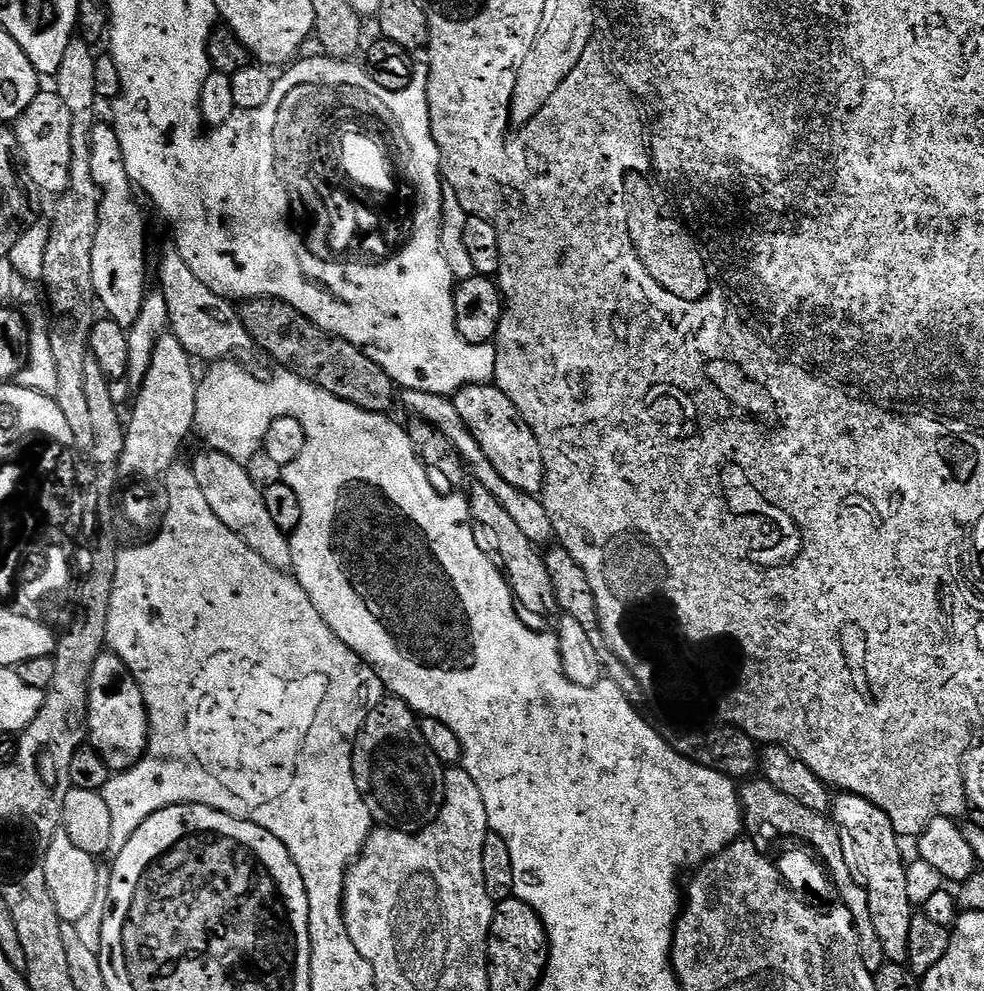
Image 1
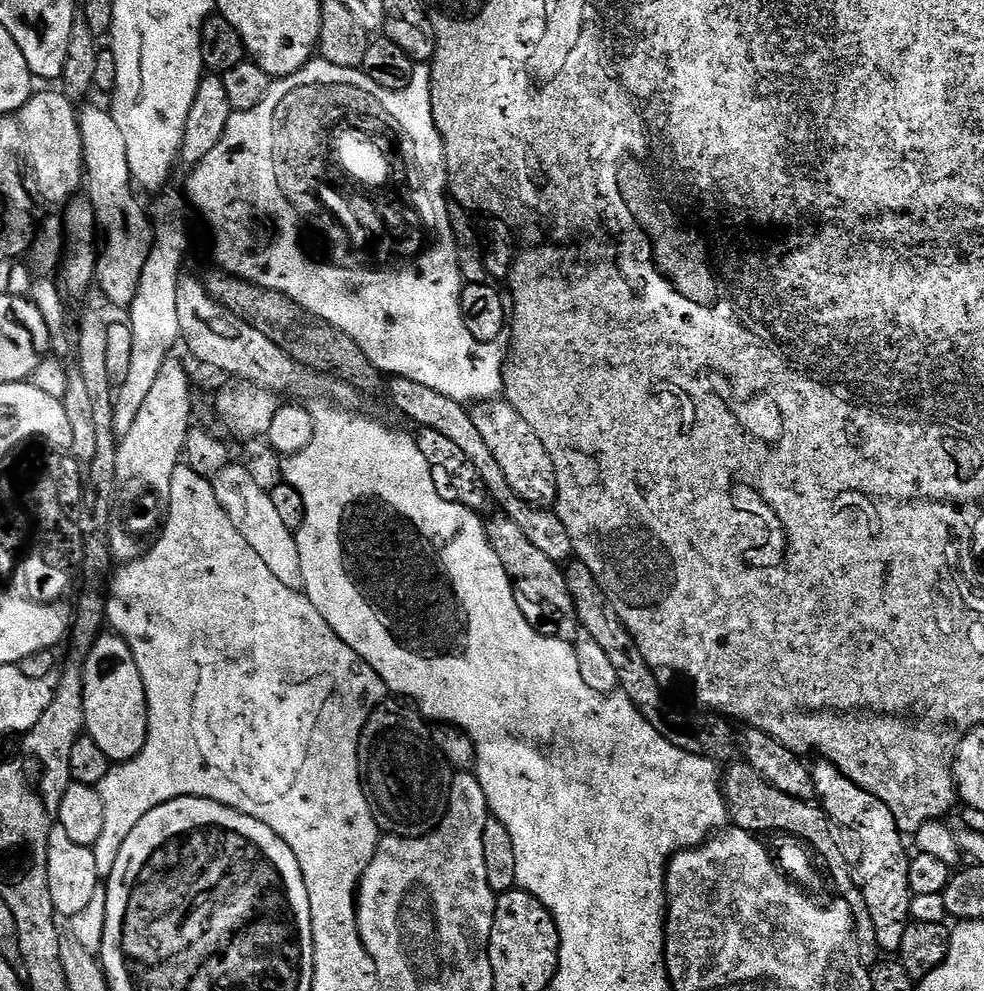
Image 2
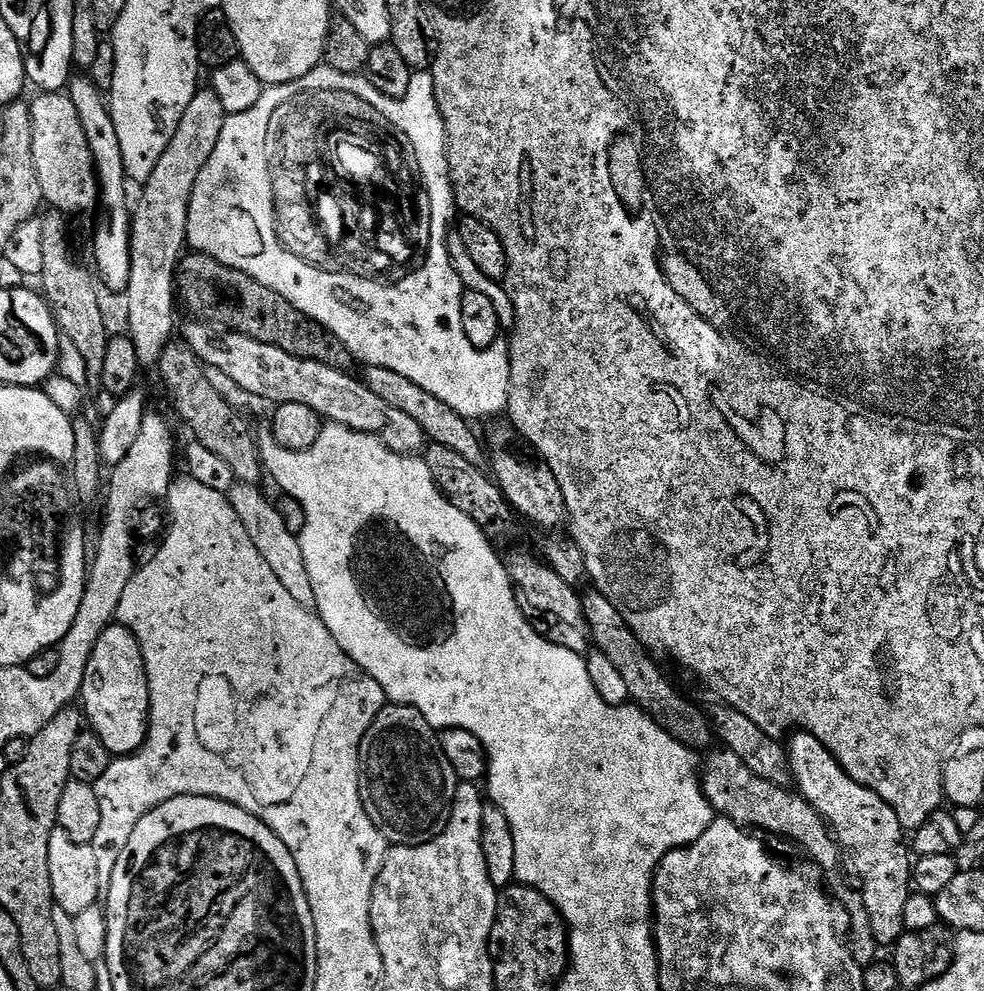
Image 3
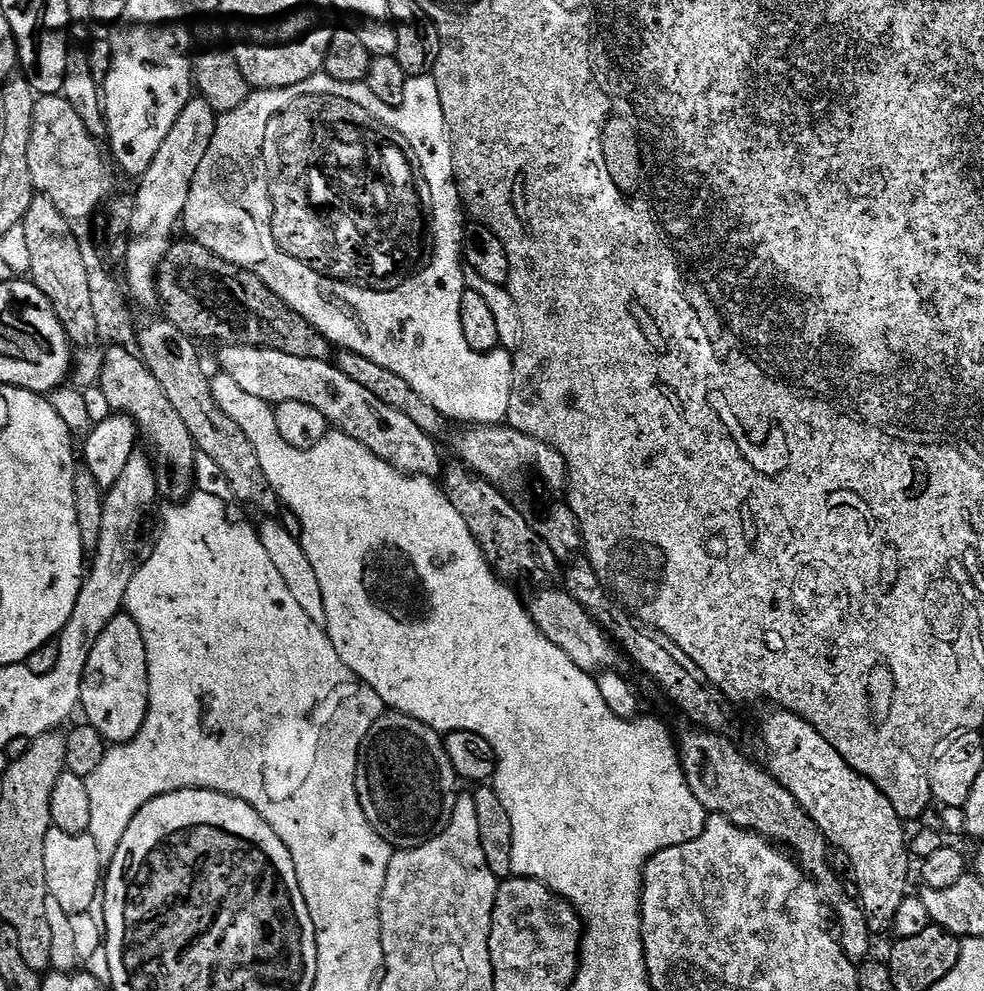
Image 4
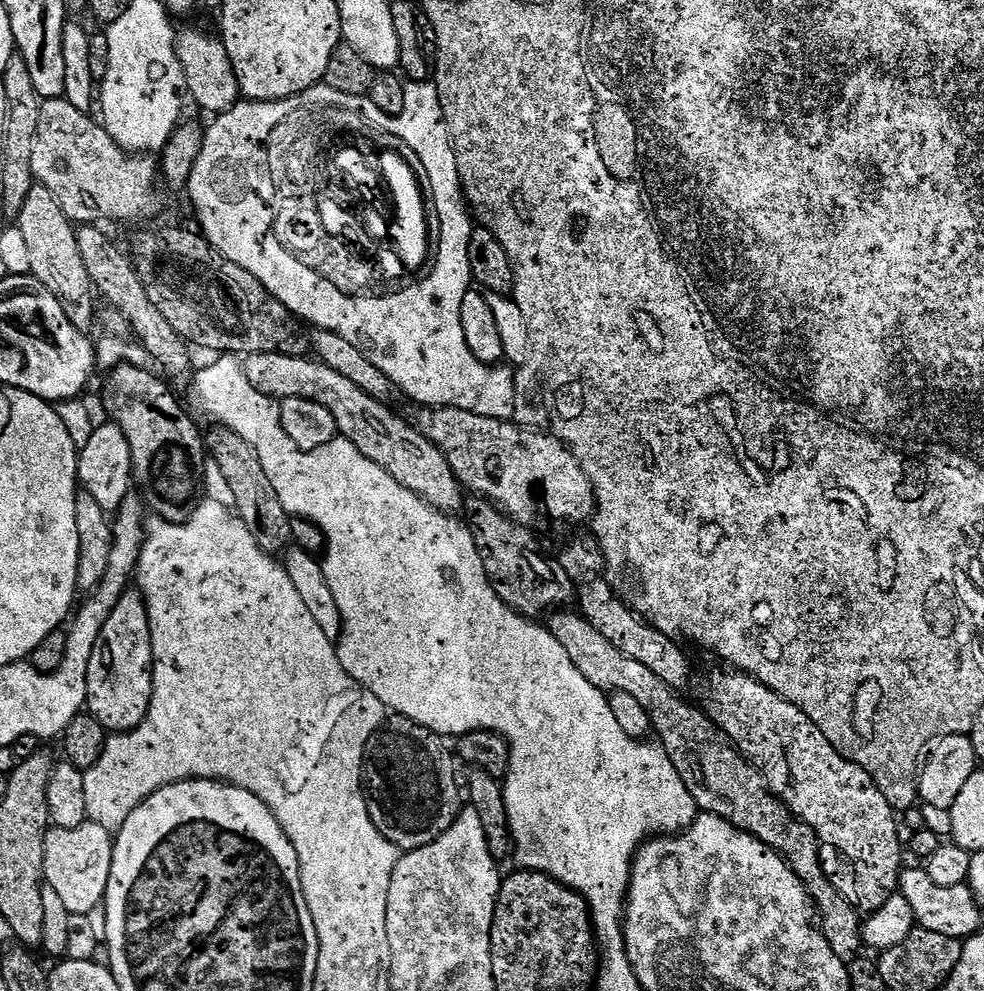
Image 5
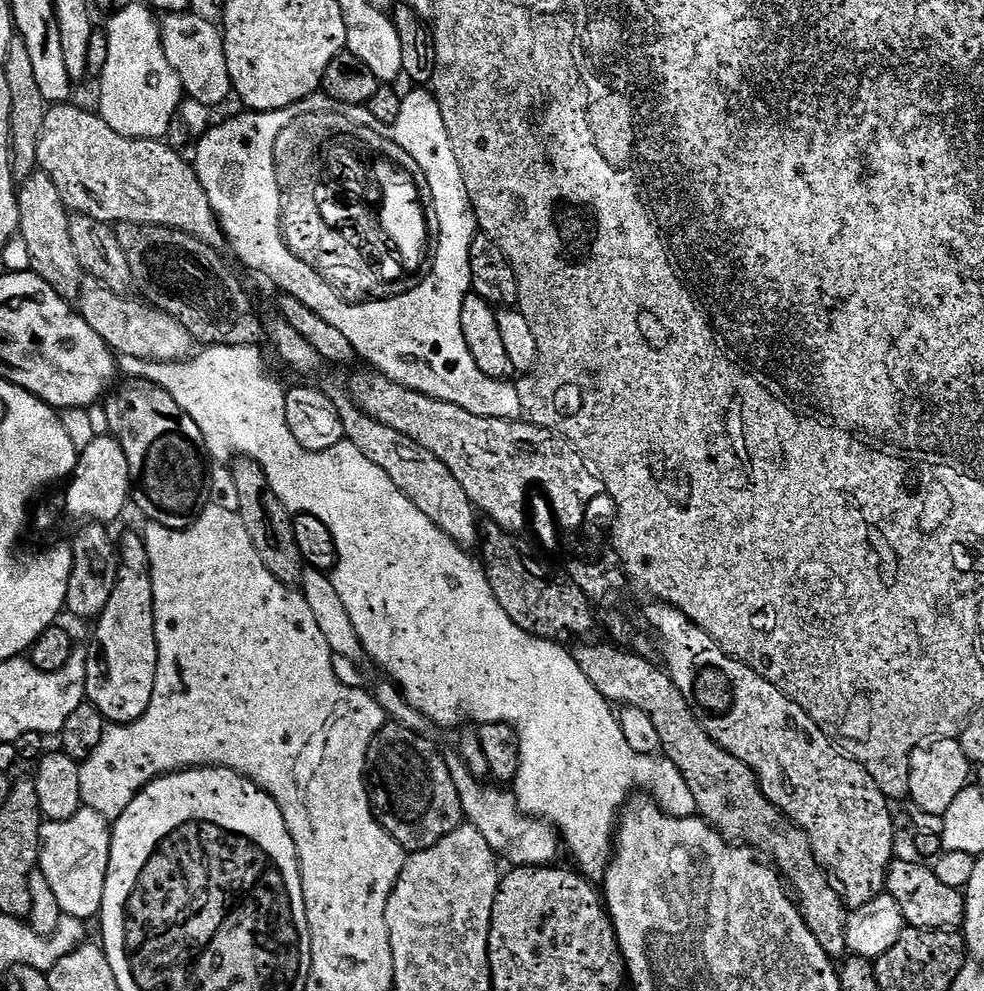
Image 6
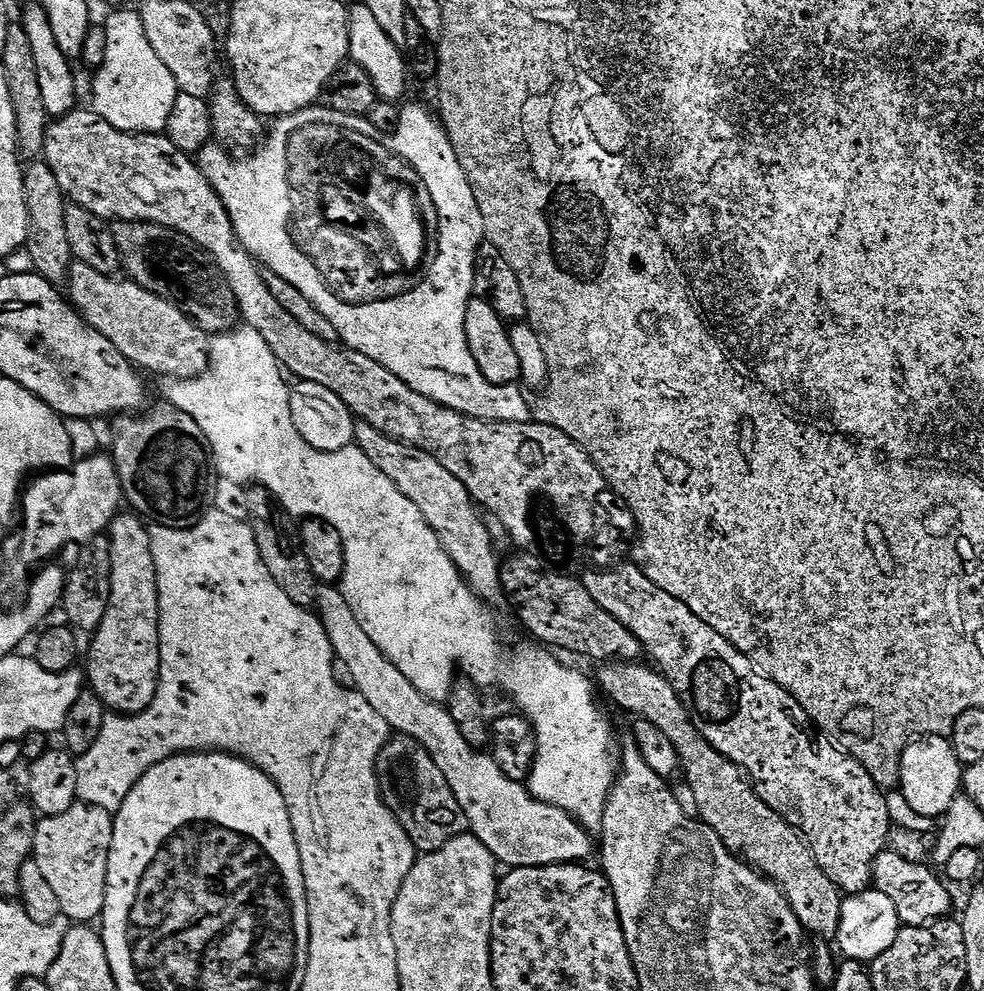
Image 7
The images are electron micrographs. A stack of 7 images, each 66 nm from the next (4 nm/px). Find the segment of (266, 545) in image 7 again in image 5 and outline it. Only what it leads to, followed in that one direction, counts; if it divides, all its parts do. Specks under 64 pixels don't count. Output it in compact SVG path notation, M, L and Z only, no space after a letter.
M220 430L217 433L217 436L210 440L210 456L219 470L222 470L222 478L230 485L232 493L235 493L236 515L242 522L246 522L250 534L254 534L263 552L283 553L289 547L288 540L290 544L293 539L292 520L282 506L282 502L278 502L278 493L274 490L270 478L266 478L266 470L262 470L262 462L258 462L258 454L250 445L242 442L238 434L227 430Z

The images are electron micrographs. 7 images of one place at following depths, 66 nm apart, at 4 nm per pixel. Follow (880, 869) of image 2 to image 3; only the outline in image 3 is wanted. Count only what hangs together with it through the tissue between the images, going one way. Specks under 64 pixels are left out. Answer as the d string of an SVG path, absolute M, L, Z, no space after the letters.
M800 732L793 735L791 740L790 763L799 795L810 802L829 829L834 830L841 849L847 855L848 852L852 855L852 864L860 875L859 887L862 889L866 914L870 914L870 926L877 945L895 946L906 931L904 915L913 866L913 861L907 860L910 848L906 843L905 829L898 822L898 814L894 814L892 807L878 798L874 790L854 782L854 778L842 770L834 754L830 754L830 750L826 750L818 738L809 732Z

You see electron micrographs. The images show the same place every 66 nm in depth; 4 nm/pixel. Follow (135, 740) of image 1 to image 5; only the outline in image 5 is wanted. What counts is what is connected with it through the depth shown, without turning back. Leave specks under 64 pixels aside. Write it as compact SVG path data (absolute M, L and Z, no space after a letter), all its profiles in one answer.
M125 591L118 604L114 606L110 618L106 618L106 626L102 626L102 634L94 646L94 654L90 654L86 690L87 711L95 720L102 722L102 726L109 734L133 732L146 718L152 697L152 635L148 621L148 607L144 605L144 596L140 591Z

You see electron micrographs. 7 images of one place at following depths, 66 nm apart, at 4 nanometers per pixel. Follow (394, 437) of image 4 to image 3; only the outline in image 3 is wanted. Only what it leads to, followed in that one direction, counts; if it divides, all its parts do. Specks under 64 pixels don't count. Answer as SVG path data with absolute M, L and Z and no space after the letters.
M216 326L204 327L208 328L186 329L184 336L182 336L183 343L188 345L188 349L199 358L201 364L211 369L213 373L221 372L226 379L233 380L242 391L249 392L250 395L257 396L260 400L269 400L269 405L272 406L289 404L290 402L298 402L301 406L310 406L310 410L314 410L329 424L341 424L355 432L365 432L376 436L391 452L416 454L425 447L426 437L418 426L418 422L414 422L414 418L410 418L410 414L402 414L402 410L394 410L394 406L382 402L382 398L377 398L364 385L363 379L356 377L355 380L354 377L347 376L349 374L347 371L331 368L322 362L291 356L286 354L286 350L278 350L278 346L258 342L241 332L221 330Z

